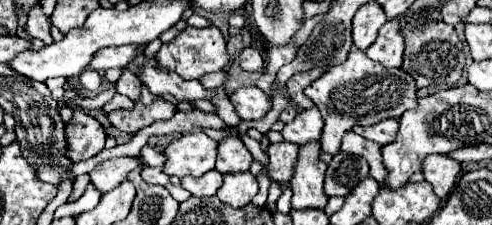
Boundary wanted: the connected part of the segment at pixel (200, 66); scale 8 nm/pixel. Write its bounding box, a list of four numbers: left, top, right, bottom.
[157,27,229,79]

